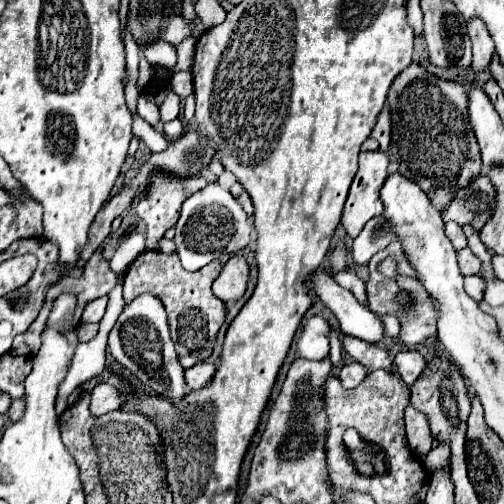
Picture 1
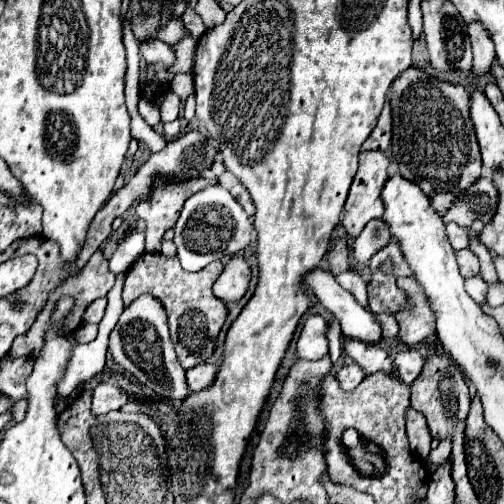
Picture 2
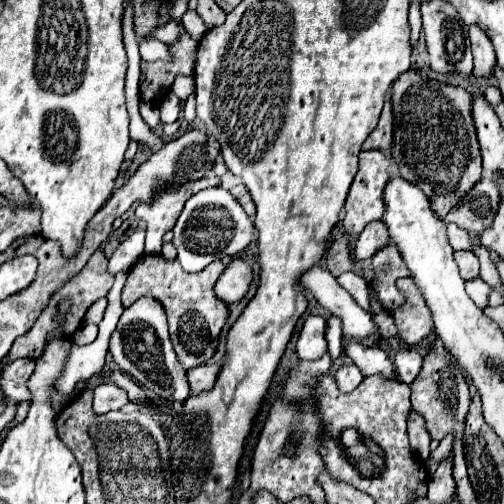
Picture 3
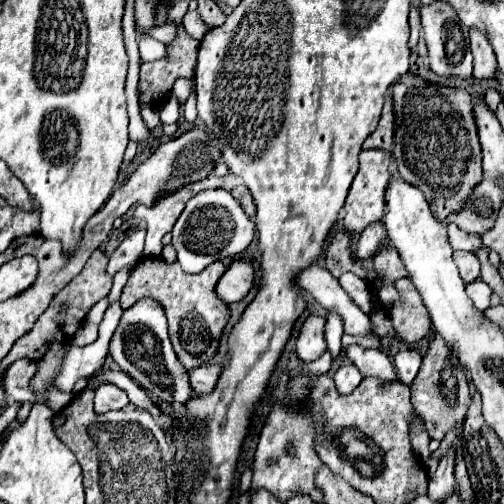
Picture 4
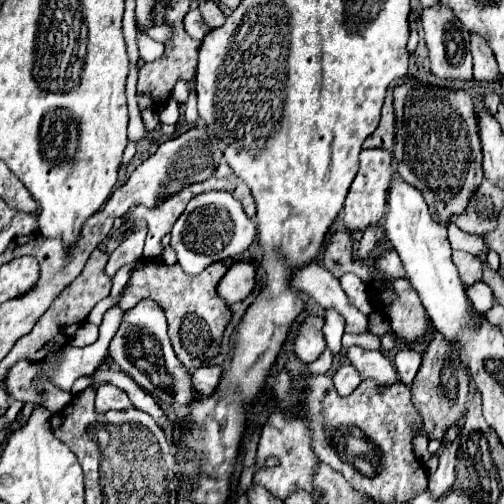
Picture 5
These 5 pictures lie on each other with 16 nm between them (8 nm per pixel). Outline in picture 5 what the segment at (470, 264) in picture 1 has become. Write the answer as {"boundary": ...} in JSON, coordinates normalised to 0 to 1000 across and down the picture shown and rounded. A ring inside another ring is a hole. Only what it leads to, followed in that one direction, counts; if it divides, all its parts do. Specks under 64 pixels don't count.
{"boundary":[[[901,496],[897,512],[901,512],[901,524],[905,524],[909,540],[921,544],[921,567],[925,571],[944,563],[944,560],[956,560],[956,520],[944,508]]]}

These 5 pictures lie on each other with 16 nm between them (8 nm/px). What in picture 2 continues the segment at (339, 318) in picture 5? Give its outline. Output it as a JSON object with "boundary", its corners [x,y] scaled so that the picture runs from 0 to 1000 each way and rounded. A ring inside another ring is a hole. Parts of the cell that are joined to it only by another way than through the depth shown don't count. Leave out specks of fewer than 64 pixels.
{"boundary":[[[659,631],[651,639],[651,687],[655,687],[655,710],[659,718],[667,718],[679,706],[679,655],[675,655],[675,639],[667,631]]]}

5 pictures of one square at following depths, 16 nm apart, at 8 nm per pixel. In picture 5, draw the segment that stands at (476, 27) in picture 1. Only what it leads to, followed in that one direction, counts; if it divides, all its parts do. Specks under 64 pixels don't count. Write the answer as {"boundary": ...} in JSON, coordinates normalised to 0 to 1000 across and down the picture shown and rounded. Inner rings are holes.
{"boundary":[[[937,71],[937,111],[940,111],[940,155],[948,163],[992,163],[984,119],[976,111],[976,99],[956,79],[944,79]]]}

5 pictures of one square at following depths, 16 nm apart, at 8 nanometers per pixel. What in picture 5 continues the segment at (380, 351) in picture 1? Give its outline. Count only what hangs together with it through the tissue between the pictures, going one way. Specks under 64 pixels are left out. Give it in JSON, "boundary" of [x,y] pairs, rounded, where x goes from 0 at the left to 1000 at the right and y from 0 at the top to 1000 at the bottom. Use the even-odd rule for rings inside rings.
{"boundary":[[[698,687],[698,690],[690,690],[690,702],[687,706],[690,706],[694,722],[710,734],[710,742],[714,742],[718,754],[734,750],[754,770],[778,766],[778,762],[790,762],[794,758],[782,722],[754,694],[722,694],[722,690]]]}

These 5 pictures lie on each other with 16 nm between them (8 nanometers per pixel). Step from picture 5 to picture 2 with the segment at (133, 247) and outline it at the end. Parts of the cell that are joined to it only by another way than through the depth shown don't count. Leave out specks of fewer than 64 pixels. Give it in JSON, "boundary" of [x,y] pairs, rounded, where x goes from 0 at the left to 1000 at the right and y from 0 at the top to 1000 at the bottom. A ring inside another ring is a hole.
{"boundary":[[[266,460],[234,488],[234,500],[226,500],[226,508],[218,512],[214,532],[222,536],[222,544],[246,540],[274,516],[278,504],[286,504],[286,460]]]}

